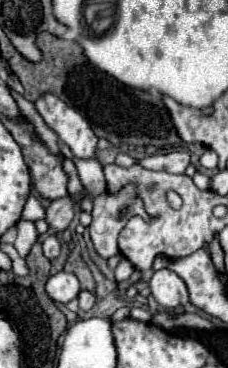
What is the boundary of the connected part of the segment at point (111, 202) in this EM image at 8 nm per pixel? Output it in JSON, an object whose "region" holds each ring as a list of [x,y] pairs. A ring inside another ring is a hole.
{"region":[[[128,182],[118,192],[106,190],[94,198],[90,238],[102,258],[118,254],[118,234],[134,214],[144,216],[144,202],[138,198],[134,182]]]}

